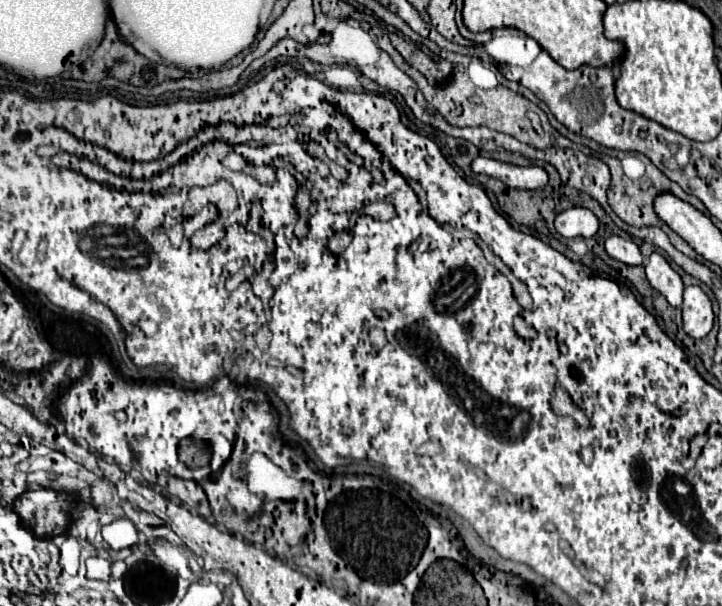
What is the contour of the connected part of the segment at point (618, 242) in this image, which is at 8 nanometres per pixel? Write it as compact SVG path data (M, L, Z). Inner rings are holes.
M612 235L606 239L604 249L612 259L616 259L620 263L626 263L626 265L640 265L642 263L642 253L630 239L622 239L618 235Z

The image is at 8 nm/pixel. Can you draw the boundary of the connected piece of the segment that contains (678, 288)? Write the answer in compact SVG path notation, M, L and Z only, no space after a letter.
M652 253L652 255L648 257L646 277L648 277L650 285L652 285L658 293L662 293L672 307L680 307L684 283L682 283L682 279L680 279L680 275L670 267L670 263L668 263L660 253Z

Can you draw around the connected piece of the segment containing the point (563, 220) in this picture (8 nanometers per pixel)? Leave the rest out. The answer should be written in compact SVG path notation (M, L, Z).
M572 207L562 211L556 219L554 219L554 227L562 237L594 237L598 231L598 219L592 211L584 209L584 207Z

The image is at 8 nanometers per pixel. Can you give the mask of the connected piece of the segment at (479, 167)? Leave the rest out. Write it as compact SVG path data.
M476 157L472 161L472 171L500 179L514 189L540 189L548 183L548 173L542 167L518 167L488 157Z

